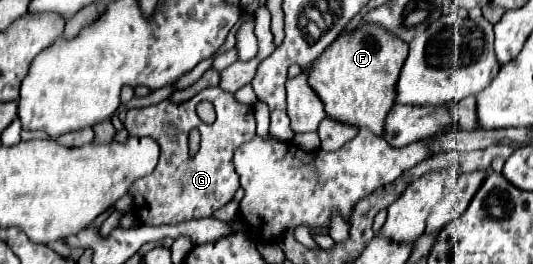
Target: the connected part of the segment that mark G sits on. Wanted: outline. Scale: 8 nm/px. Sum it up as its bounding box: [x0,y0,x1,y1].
[125,87,255,225]

